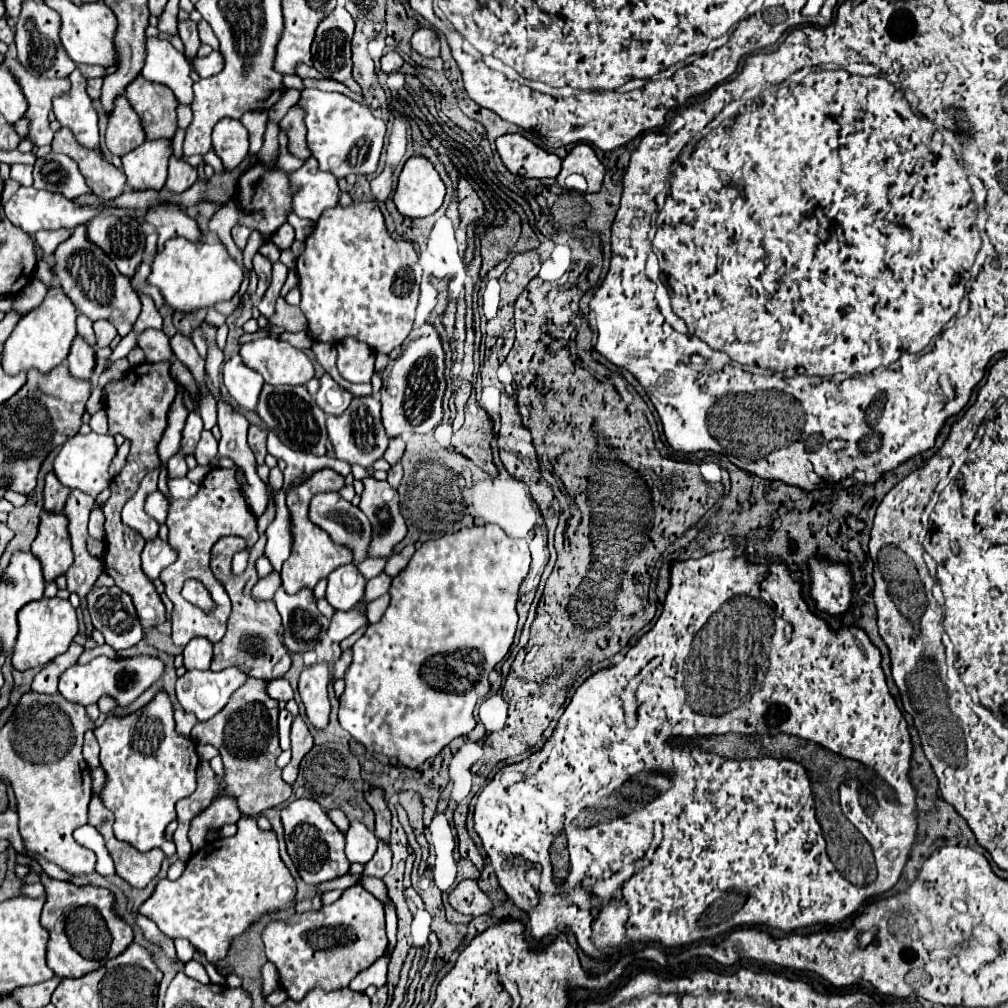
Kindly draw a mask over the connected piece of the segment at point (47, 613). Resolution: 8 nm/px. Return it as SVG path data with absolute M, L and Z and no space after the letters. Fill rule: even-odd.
M58 596L40 598L38 602L26 604L18 614L18 624L20 624L20 634L12 656L12 666L16 670L28 670L52 662L58 654L68 650L72 638L78 634L76 608L68 598L58 598Z

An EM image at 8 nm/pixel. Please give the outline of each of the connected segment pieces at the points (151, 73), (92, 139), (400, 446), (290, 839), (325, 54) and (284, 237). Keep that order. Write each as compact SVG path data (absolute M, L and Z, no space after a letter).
M158 36L146 38L146 58L142 76L152 82L166 84L178 98L180 104L190 104L192 80L190 80L190 64L184 54L180 54L168 40Z
M74 70L68 78L72 82L72 90L54 98L52 110L56 114L56 120L72 130L78 144L102 150L98 114L92 106L90 96L86 94L86 78L78 70Z
M394 438L394 440L390 440L388 450L384 452L384 458L386 458L390 464L396 464L396 462L400 462L404 450L406 450L406 442L404 442L404 438Z
M312 798L290 802L282 810L282 822L288 854L306 884L318 886L326 880L344 876L350 870L350 862L344 856L344 834L334 826L334 822L328 818L326 810L318 802L314 802Z
M338 6L320 22L316 30L312 44L312 62L320 74L342 82L356 94L362 94L362 88L352 78L352 32L352 16L346 8Z
M282 224L270 240L272 240L280 250L290 248L290 246L292 246L292 242L294 242L294 228L292 228L290 224Z

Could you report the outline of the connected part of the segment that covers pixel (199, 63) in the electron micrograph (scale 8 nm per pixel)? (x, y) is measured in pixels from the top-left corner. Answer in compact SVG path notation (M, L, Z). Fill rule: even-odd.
M212 52L208 58L196 58L194 68L200 74L200 78L210 78L222 72L224 68L224 58L220 52Z

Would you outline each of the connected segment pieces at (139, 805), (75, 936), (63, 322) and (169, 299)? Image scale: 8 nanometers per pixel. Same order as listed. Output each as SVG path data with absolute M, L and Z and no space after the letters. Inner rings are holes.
M164 692L146 708L126 716L108 716L100 728L94 728L100 744L100 764L108 774L102 800L114 812L116 838L130 842L140 852L162 846L167 857L176 853L173 841L164 840L166 826L174 820L174 804L196 790L198 756L192 740L176 734L174 710Z
M17 854L17 864L30 866L30 872L40 874L40 882L46 888L46 904L42 912L42 926L50 932L48 942L48 966L60 978L80 978L96 968L100 968L106 960L118 956L132 942L132 928L114 914L114 894L106 888L96 886L76 886L70 882L60 882L50 878L38 862L28 856ZM80 908L80 912L74 912ZM106 952L106 954L104 954Z
M56 286L48 290L48 296L44 302L34 308L30 314L26 314L10 338L4 342L2 350L2 368L6 374L18 374L18 372L28 372L36 368L38 372L46 374L60 366L72 346L72 340L76 338L76 306L70 302L70 298Z
M172 238L166 242L164 250L156 254L152 262L152 274L148 276L148 284L156 286L162 292L164 302L172 310L194 312L230 300L238 292L242 276L242 268L230 258L230 254L220 242L208 244L190 242L186 238Z

